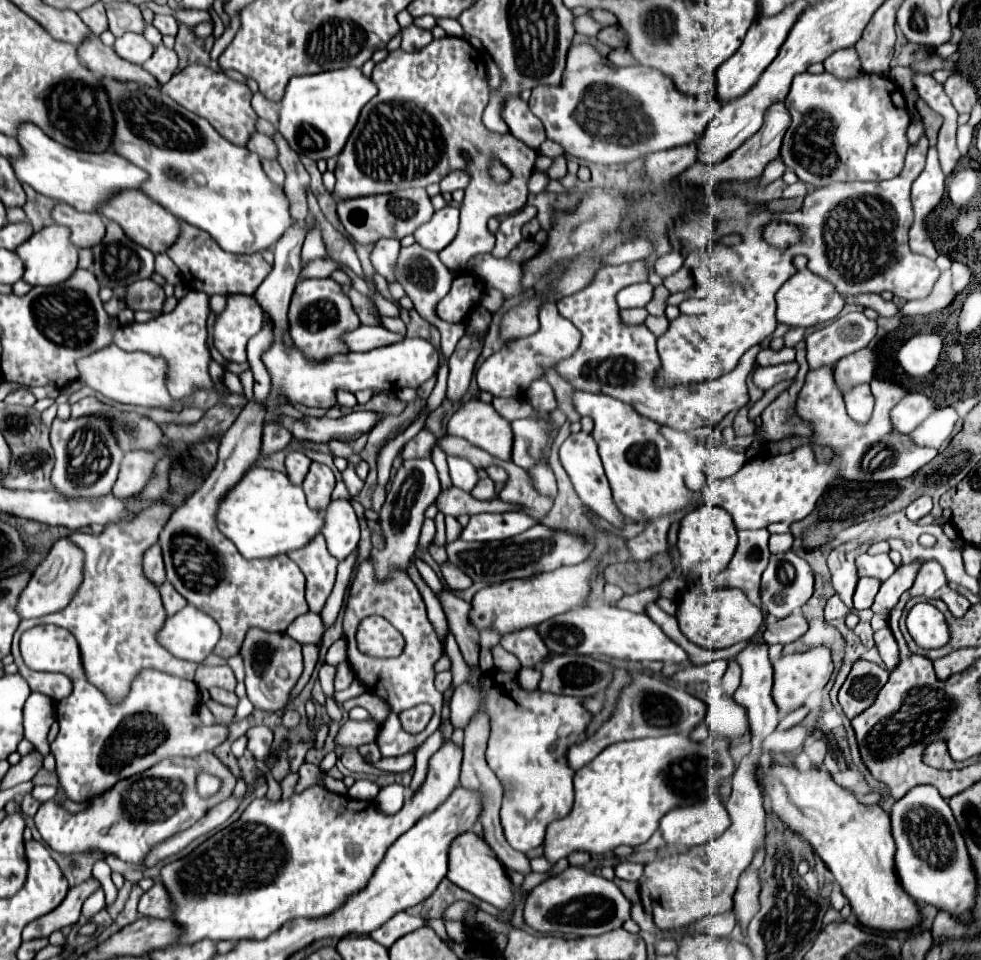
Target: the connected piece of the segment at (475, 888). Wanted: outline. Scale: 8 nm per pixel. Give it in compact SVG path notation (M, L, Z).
M463 833L453 841L453 845L449 849L447 879L453 881L457 887L473 893L477 899L495 905L501 911L505 911L513 905L513 887L511 887L507 869L503 869L503 865L499 865L499 859L495 857L495 853L491 853L491 847L485 841L481 841L475 833Z

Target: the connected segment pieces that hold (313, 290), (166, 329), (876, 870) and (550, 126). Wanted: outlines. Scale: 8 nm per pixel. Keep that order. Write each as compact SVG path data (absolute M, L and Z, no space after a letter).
M305 279L297 283L289 307L289 331L293 343L303 349L309 359L321 361L335 353L347 353L347 347L339 341L339 337L357 329L359 325L359 317L353 311L349 297L341 291L339 283L333 279Z
M189 291L183 299L179 299L177 307L171 313L161 313L147 323L129 323L121 325L115 333L113 343L125 351L145 351L151 355L161 355L169 363L167 371L167 387L175 401L191 395L195 387L213 387L211 377L207 373L207 365L211 361L207 347L207 315L209 315L209 297L201 291Z
M773 763L763 771L763 783L771 783L773 789L765 787L765 795L771 803L771 809L789 825L793 831L803 835L815 849L815 853L829 867L831 875L839 883L843 895L849 899L849 905L857 917L857 921L869 929L877 931L911 931L921 925L923 915L917 903L907 897L905 889L899 885L895 877L895 839L891 837L891 819L879 805L861 805L855 795L843 787L839 787L831 775L823 769L799 771L795 765Z
M573 43L559 85L533 89L529 109L541 119L547 137L589 163L627 163L655 151L703 139L711 115L695 97L679 93L671 79L651 67L611 65L597 47Z

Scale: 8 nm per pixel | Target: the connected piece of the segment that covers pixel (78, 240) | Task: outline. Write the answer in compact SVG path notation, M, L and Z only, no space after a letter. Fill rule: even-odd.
M57 203L51 209L51 219L71 229L71 243L77 247L93 247L103 239L105 223L99 213L79 213L67 203Z

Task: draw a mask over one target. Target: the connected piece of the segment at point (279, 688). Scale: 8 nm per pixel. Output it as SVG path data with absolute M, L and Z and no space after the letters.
M251 627L239 649L245 663L245 687L247 697L257 709L279 711L289 703L289 691L297 683L303 671L301 645L287 633L267 633L265 629Z

